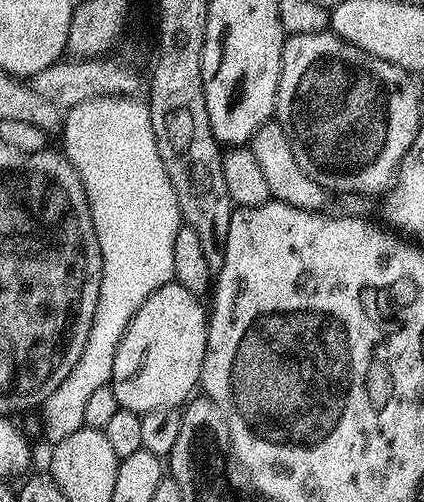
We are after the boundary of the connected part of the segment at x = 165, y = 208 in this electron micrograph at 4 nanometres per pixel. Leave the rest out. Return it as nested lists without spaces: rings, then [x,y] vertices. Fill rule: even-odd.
[[[99,96],[81,104],[75,104],[73,108],[67,109],[63,117],[63,136],[63,155],[67,156],[74,166],[86,190],[94,230],[98,234],[98,246],[102,250],[104,269],[98,294],[98,306],[94,310],[90,338],[86,346],[82,346],[82,358],[74,362],[74,370],[70,370],[70,374],[62,378],[62,386],[58,386],[54,394],[46,397],[42,405],[44,436],[52,446],[62,442],[62,438],[70,438],[70,434],[84,427],[89,398],[100,387],[109,384],[112,379],[114,354],[118,350],[118,342],[122,334],[126,334],[126,326],[130,326],[142,302],[146,302],[146,298],[150,298],[154,290],[158,290],[173,279],[174,238],[182,227],[178,198],[174,194],[174,186],[170,186],[170,178],[166,178],[162,158],[158,158],[158,146],[154,142],[154,130],[150,126],[148,105],[143,99],[131,96]]]

